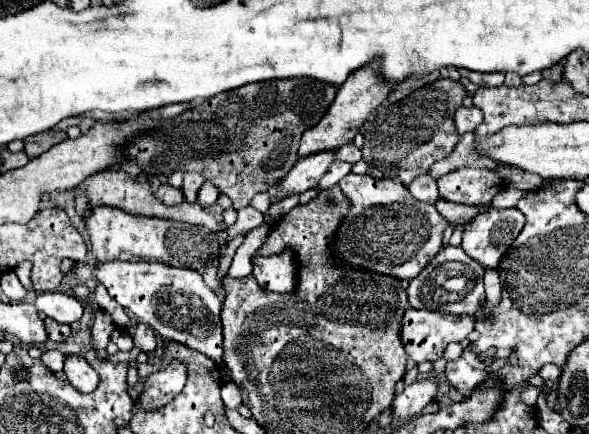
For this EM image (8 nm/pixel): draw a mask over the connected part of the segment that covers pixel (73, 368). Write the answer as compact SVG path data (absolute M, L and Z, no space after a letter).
M68 356L66 358L66 366L64 366L64 374L68 376L68 380L76 386L78 392L82 394L90 394L92 390L98 388L98 382L100 382L100 376L98 372L86 362L86 358L80 358L80 356Z

